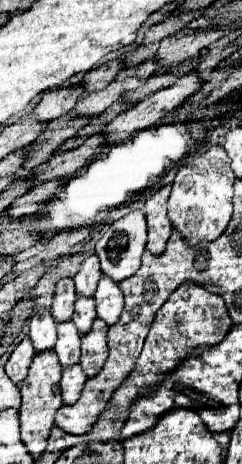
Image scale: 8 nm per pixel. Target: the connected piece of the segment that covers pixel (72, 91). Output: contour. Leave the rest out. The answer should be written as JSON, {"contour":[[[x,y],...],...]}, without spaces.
{"contour":[[[78,86],[48,90],[48,92],[44,92],[42,100],[36,104],[34,116],[38,116],[38,120],[46,120],[46,122],[60,118],[62,114],[68,114],[74,108],[80,94],[82,94],[82,90]]]}

